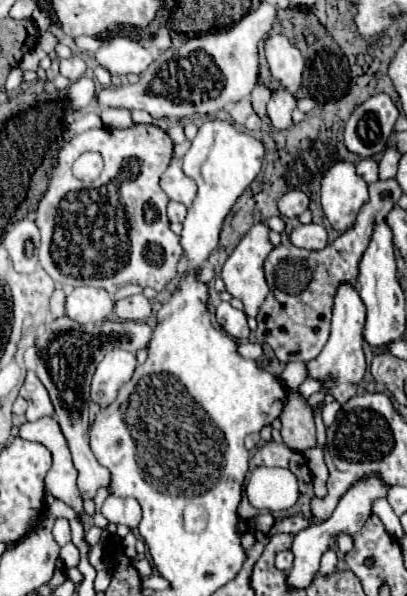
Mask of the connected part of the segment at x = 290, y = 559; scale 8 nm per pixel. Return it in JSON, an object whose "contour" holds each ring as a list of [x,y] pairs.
{"contour":[[[284,550],[284,552],[278,552],[276,554],[276,568],[278,570],[290,570],[294,564],[294,554],[292,550]]]}

